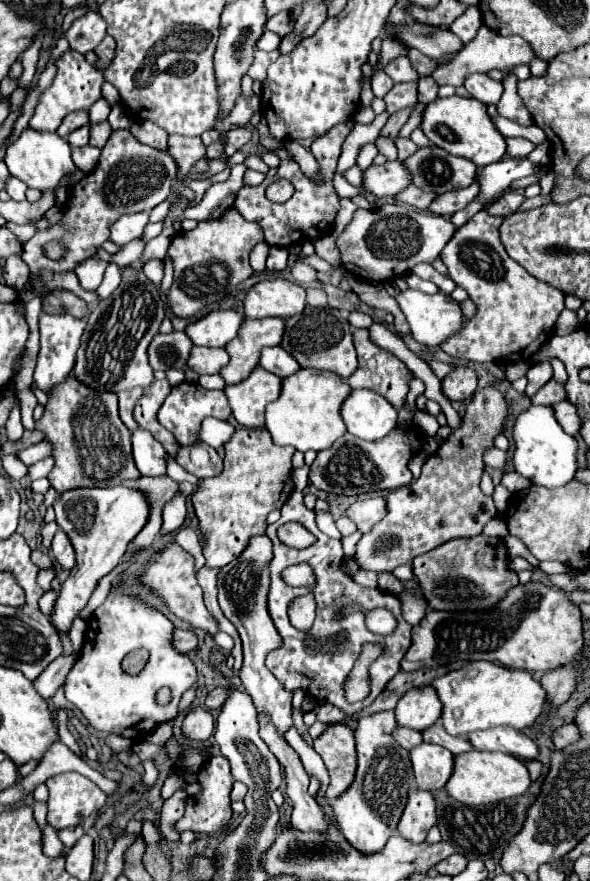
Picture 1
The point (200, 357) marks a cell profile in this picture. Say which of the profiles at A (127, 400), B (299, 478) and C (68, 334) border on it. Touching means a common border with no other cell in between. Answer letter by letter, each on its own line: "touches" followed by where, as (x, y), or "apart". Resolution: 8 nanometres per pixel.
A: apart
B: apart
C: apart

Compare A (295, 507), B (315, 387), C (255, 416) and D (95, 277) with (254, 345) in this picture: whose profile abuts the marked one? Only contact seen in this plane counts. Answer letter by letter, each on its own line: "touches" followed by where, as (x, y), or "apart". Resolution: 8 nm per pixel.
A: apart
B: apart
C: touches (243, 379)
D: apart

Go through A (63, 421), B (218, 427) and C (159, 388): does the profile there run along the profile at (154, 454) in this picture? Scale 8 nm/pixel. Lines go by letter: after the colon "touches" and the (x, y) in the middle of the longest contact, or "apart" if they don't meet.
A: touches (133, 457)
B: apart
C: touches (155, 439)

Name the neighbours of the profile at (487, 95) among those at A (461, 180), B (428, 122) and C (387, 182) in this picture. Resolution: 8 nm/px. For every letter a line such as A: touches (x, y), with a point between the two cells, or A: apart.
A: apart
B: touches (479, 100)
C: apart

